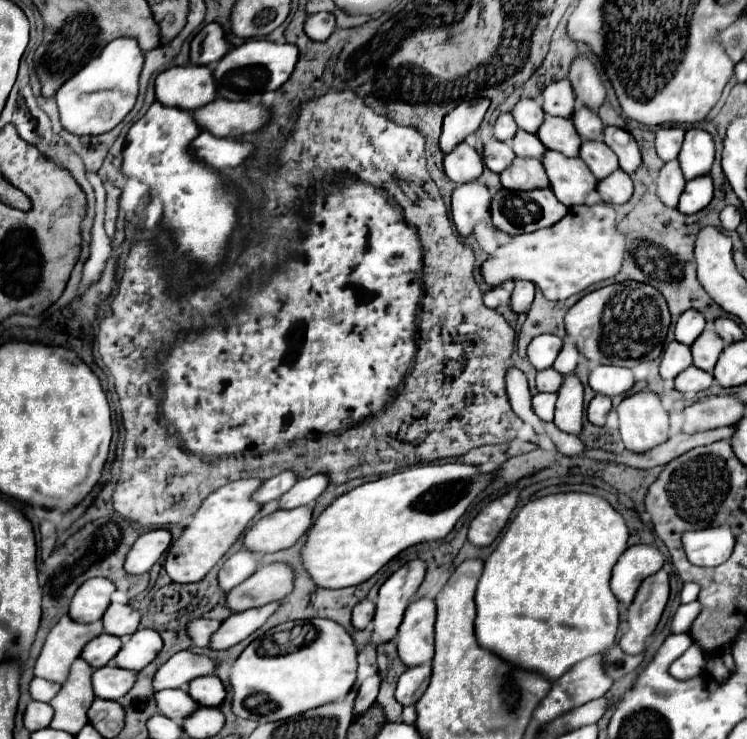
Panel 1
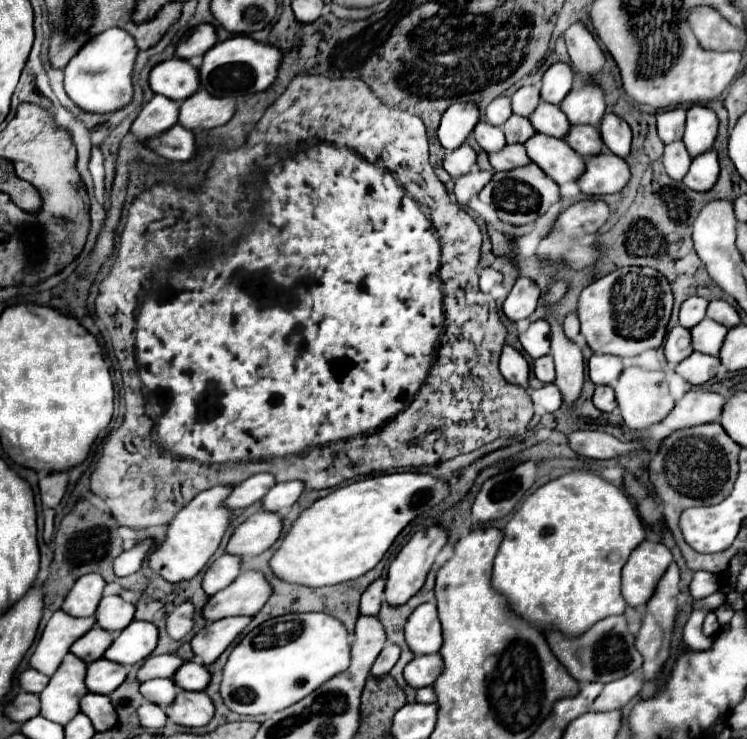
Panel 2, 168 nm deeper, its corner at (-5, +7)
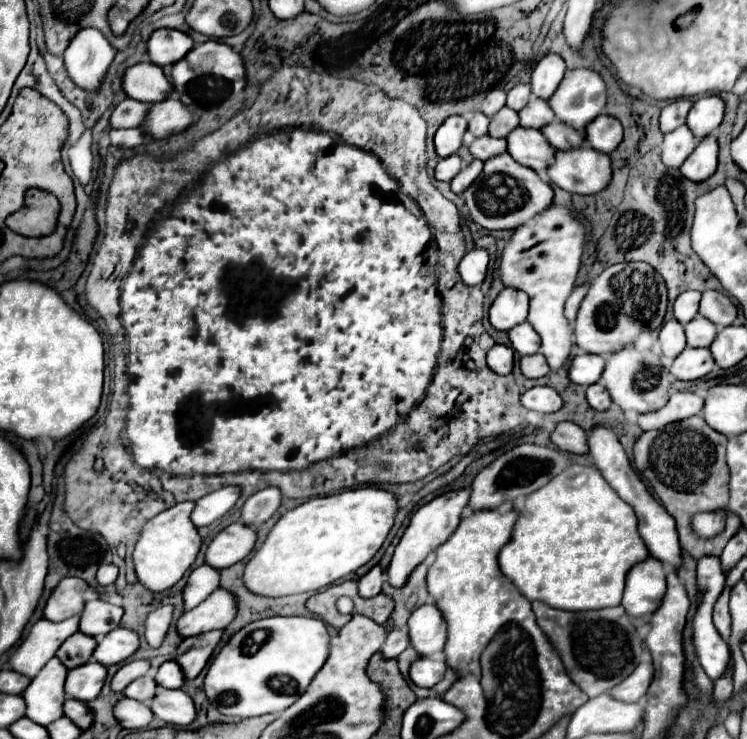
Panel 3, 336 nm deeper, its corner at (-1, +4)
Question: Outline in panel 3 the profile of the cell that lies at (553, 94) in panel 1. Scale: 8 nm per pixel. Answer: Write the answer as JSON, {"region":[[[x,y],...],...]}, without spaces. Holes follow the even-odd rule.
{"region":[[[550,53],[544,59],[540,59],[538,65],[534,67],[532,79],[530,79],[532,93],[540,99],[550,99],[554,95],[554,91],[558,89],[560,81],[564,79],[564,71],[566,71],[566,65],[560,55]]]}

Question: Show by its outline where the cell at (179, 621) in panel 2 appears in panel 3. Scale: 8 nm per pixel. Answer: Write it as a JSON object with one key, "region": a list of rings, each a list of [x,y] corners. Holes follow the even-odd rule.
{"region":[[[162,605],[148,615],[148,619],[146,619],[146,641],[152,647],[162,645],[168,629],[170,629],[170,623],[172,623],[172,613],[174,613],[172,605]]]}

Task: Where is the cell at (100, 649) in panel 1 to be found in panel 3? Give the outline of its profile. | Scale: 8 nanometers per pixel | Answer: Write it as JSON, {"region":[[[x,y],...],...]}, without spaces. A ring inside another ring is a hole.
{"region":[[[74,633],[72,637],[68,637],[62,647],[58,649],[56,657],[68,667],[68,669],[74,669],[78,665],[84,665],[92,659],[92,653],[96,649],[96,639],[94,637],[88,637],[84,633]]]}

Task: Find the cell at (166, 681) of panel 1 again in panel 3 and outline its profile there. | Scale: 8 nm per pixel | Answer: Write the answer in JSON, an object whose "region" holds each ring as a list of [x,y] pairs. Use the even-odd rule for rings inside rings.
{"region":[[[146,659],[126,663],[126,665],[114,675],[114,679],[112,679],[112,689],[114,689],[114,691],[124,691],[134,679],[144,677],[144,675],[148,673],[148,669],[150,669],[150,661],[146,661]]]}

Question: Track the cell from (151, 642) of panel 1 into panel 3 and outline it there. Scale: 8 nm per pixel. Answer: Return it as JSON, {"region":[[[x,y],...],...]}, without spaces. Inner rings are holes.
{"region":[[[114,629],[112,633],[98,639],[98,647],[94,651],[94,659],[106,667],[116,665],[120,661],[126,661],[130,655],[134,655],[140,647],[138,633],[132,629]]]}

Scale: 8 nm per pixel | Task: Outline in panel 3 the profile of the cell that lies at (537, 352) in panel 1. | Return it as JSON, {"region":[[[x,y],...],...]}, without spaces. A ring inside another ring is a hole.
{"region":[[[524,321],[524,323],[516,325],[514,329],[510,329],[508,335],[510,335],[510,341],[512,341],[512,349],[518,351],[520,355],[538,353],[540,337],[538,337],[538,333],[534,331],[534,327],[528,321]]]}

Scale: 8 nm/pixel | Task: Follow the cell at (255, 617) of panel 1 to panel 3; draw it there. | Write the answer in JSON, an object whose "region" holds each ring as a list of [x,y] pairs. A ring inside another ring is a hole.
{"region":[[[214,629],[196,637],[188,637],[180,643],[178,651],[176,651],[176,661],[182,667],[186,679],[194,679],[200,675],[200,671],[206,667],[206,663],[210,661],[216,645],[220,643],[224,631]]]}

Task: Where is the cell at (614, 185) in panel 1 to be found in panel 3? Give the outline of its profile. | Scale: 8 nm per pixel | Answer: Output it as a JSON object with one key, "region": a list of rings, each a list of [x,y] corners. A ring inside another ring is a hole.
{"region":[[[590,147],[556,151],[556,159],[548,169],[550,179],[572,195],[596,195],[610,185],[610,157]]]}

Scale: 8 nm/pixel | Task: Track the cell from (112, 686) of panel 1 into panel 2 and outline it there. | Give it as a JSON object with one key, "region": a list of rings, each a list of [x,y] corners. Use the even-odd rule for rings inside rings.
{"region":[[[100,658],[92,662],[86,670],[86,688],[92,694],[112,694],[126,678],[126,668],[122,664]]]}

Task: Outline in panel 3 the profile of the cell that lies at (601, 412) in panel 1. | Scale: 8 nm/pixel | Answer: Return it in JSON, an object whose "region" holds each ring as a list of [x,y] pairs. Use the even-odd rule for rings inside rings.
{"region":[[[594,383],[592,387],[586,389],[586,399],[588,399],[590,407],[596,411],[606,411],[612,405],[608,391],[600,383]]]}

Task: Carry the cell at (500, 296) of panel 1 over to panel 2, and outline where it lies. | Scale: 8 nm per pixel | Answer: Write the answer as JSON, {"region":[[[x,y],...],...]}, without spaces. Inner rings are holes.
{"region":[[[488,266],[488,268],[480,270],[480,290],[482,292],[490,292],[492,286],[496,286],[500,282],[502,282],[502,274],[494,266]]]}

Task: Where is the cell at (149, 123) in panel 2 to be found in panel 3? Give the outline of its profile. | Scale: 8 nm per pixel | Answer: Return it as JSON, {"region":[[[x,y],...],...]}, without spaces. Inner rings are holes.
{"region":[[[124,99],[122,103],[118,103],[118,107],[114,109],[110,123],[116,129],[126,129],[126,127],[138,127],[144,123],[144,119],[148,117],[150,111],[150,103],[142,103],[142,101],[134,101],[134,99]]]}

